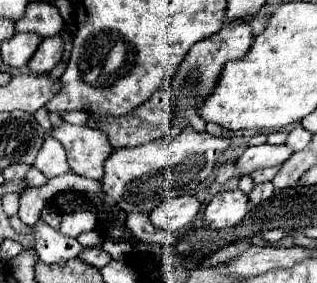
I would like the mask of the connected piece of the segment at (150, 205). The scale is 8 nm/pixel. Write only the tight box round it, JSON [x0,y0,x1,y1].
[99,128,231,212]

